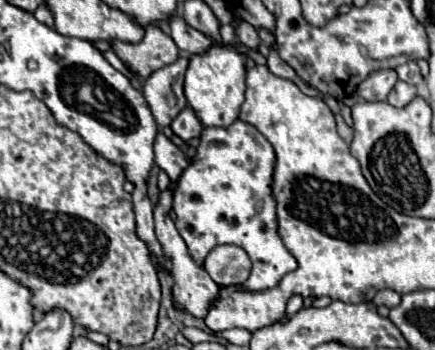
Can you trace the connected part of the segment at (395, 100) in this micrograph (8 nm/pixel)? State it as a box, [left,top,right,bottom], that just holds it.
[389,81,417,109]

